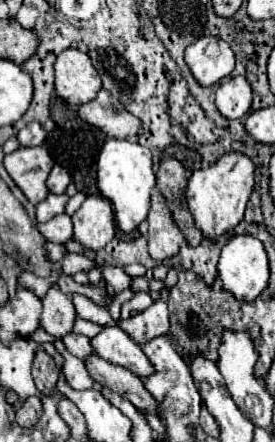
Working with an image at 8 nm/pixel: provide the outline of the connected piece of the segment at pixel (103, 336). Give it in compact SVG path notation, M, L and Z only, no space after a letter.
M104 326L94 338L90 338L94 354L110 364L122 366L136 376L148 376L154 372L150 360L144 356L142 348L124 334L118 326Z

